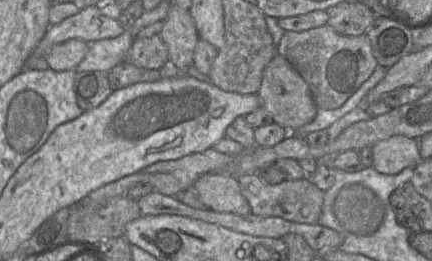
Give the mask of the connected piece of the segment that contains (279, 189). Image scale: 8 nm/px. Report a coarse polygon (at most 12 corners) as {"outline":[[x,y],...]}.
{"outline":[[309,177],[237,179],[252,214],[318,224],[325,193]]}

